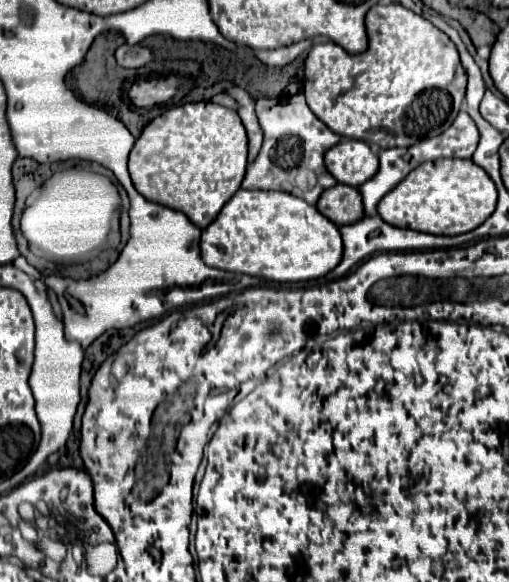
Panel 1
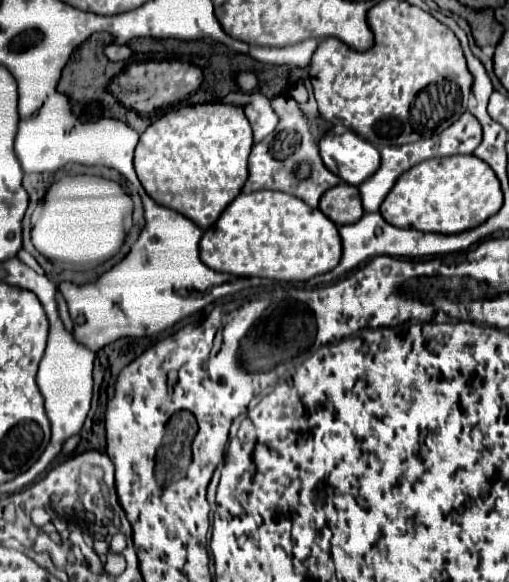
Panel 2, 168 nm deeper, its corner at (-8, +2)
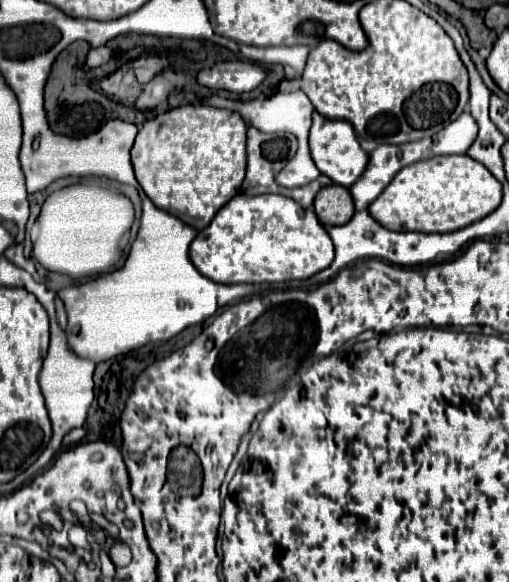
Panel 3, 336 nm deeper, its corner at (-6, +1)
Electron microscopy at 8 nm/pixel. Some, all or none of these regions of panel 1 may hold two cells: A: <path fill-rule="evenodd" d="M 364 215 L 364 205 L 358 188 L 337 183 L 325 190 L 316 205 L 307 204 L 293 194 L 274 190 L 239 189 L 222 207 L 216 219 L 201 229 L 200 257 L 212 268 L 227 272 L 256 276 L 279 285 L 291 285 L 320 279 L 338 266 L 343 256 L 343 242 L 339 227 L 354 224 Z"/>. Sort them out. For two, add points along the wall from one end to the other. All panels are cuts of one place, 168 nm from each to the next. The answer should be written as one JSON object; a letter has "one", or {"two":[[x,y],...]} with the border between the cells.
{"A":{"two":[[315,205],[321,213],[338,227]]}}

